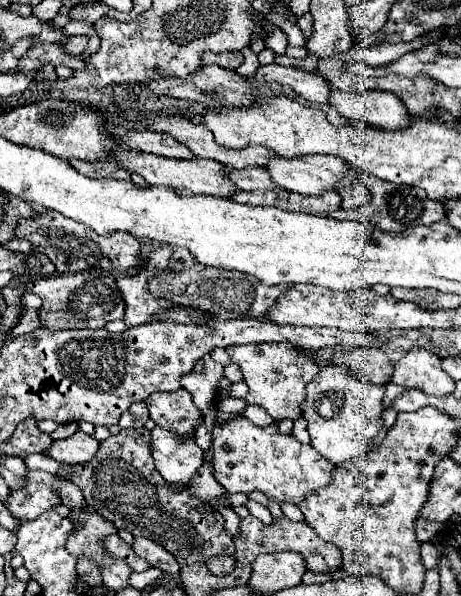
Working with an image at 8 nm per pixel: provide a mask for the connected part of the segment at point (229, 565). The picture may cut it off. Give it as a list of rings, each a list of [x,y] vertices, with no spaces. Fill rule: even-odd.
[[[219,555],[219,557],[211,557],[207,561],[207,569],[213,573],[213,575],[227,575],[235,569],[235,559],[229,557],[229,555]]]

